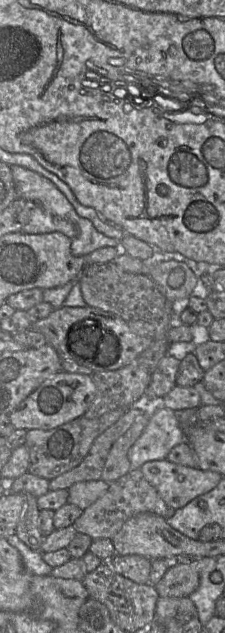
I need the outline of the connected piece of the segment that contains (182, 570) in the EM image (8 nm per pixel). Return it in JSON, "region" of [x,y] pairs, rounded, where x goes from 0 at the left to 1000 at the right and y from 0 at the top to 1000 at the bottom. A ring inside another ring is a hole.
{"region":[[[876,883],[844,889],[751,896],[689,924],[707,943],[836,943],[889,923]]]}

